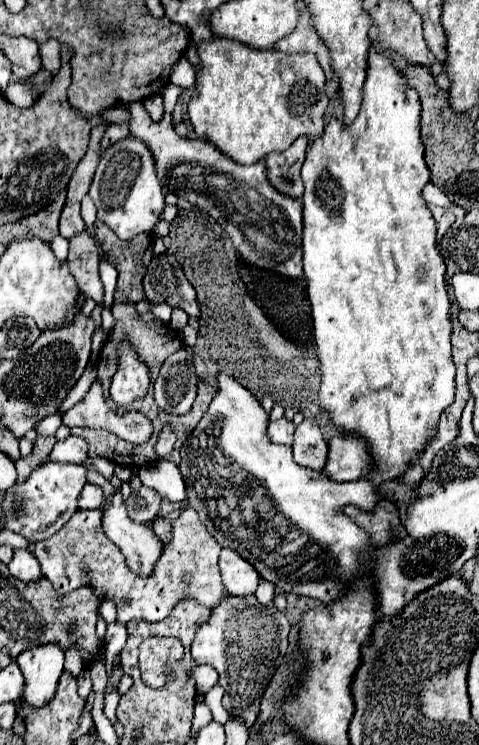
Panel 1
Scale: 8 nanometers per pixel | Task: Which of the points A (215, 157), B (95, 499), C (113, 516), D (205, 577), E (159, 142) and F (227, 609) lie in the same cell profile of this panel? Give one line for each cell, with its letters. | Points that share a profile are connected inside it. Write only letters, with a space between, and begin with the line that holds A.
A E
B
C
D
F

